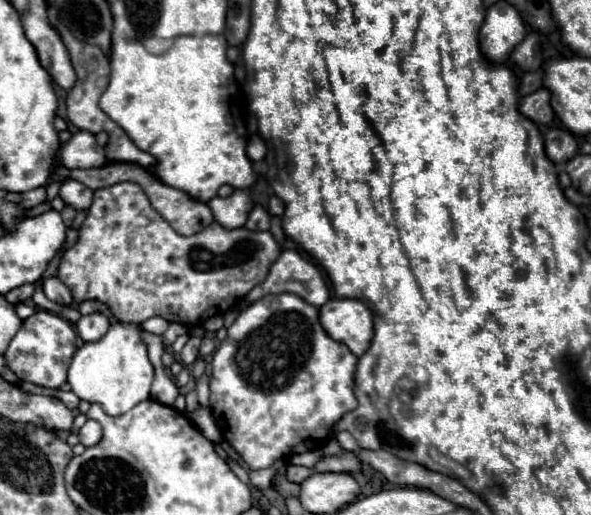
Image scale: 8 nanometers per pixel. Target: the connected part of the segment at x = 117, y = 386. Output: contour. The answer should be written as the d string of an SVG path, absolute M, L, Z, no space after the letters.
M113 323L99 341L85 343L73 355L67 381L71 391L89 403L99 403L103 411L111 417L125 415L141 401L147 401L151 395L153 365L147 359L147 347L141 339L139 325Z

